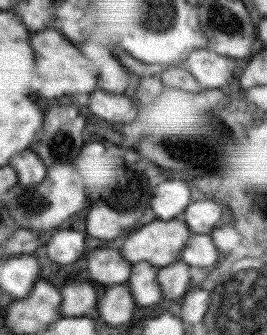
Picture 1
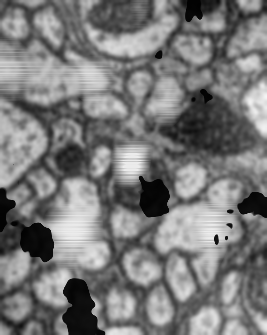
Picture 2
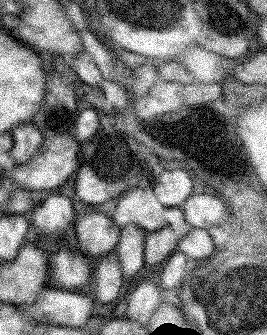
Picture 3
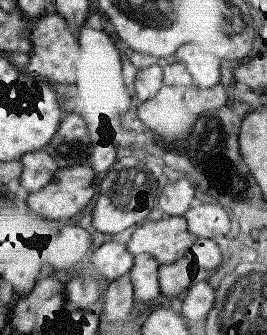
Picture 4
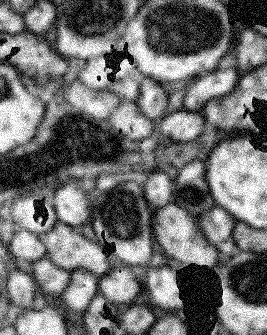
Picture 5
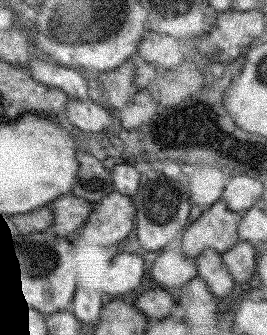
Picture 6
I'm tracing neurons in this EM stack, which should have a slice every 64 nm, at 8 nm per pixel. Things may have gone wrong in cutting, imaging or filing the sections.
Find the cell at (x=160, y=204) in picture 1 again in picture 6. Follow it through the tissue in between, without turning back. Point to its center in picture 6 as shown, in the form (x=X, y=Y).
(x=207, y=185)

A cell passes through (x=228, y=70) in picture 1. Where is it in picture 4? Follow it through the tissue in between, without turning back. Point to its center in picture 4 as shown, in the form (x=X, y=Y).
(x=205, y=67)

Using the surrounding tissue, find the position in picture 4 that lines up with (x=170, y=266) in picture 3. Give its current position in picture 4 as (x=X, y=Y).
(x=188, y=298)

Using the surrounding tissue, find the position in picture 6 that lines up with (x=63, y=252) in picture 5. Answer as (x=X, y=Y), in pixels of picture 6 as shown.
(x=221, y=233)

